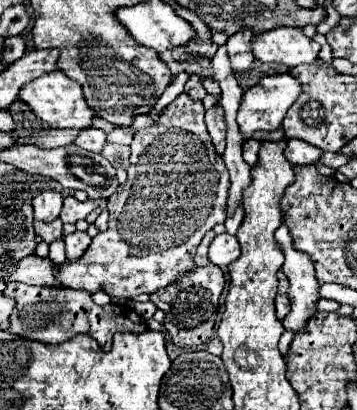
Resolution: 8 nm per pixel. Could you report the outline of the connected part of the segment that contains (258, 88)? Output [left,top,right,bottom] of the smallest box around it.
[238,73,302,139]

